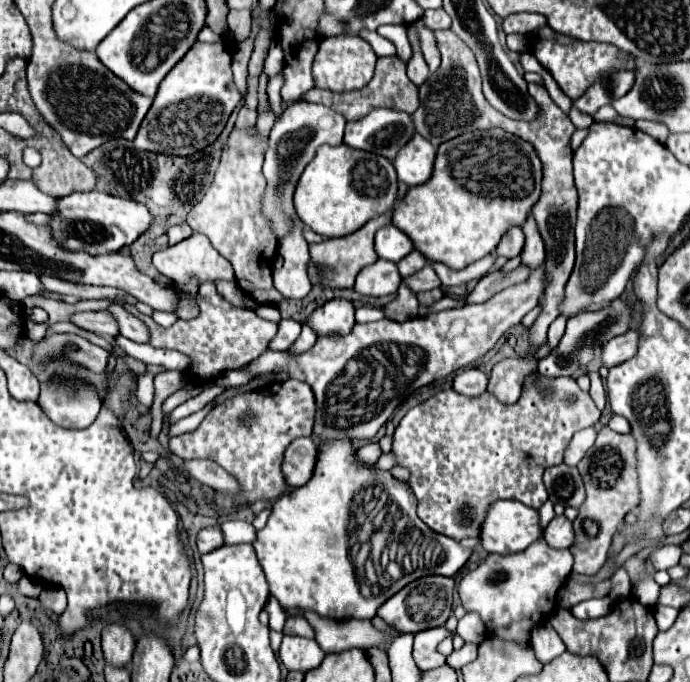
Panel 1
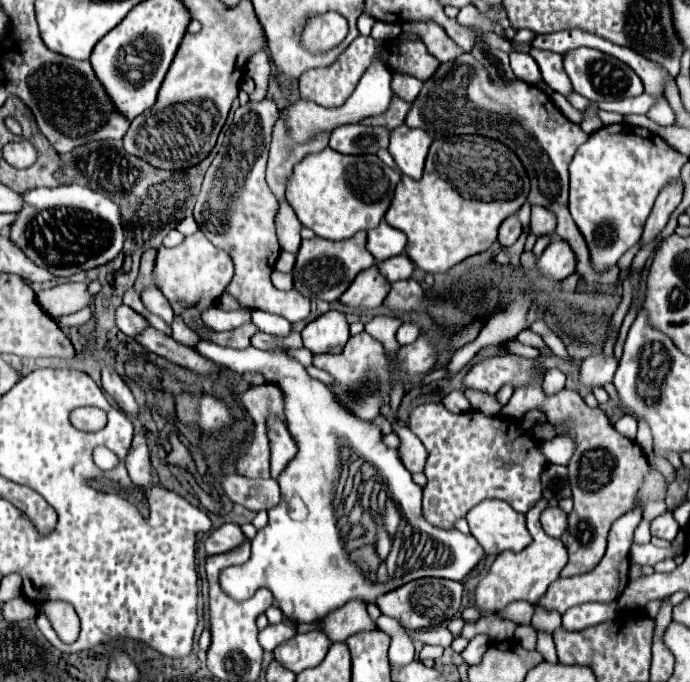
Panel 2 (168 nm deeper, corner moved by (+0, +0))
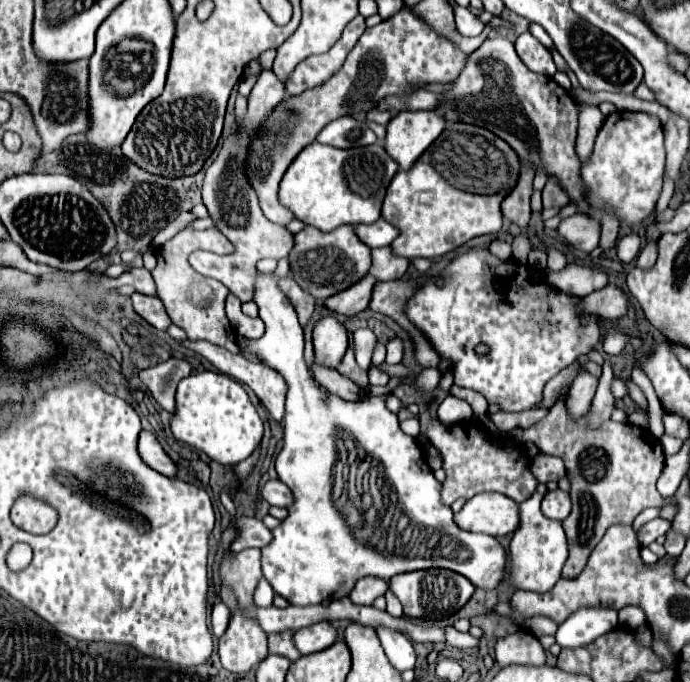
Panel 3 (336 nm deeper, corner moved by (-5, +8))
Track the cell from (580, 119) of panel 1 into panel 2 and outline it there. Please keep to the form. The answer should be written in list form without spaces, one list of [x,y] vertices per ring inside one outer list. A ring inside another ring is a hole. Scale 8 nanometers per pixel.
[[[530,47],[530,55],[536,59],[536,63],[538,63],[540,71],[542,71],[544,81],[554,91],[558,91],[562,95],[568,95],[572,91],[570,79],[564,73],[564,67],[562,67],[562,57],[558,53],[548,53],[548,51],[540,51],[536,47]]]

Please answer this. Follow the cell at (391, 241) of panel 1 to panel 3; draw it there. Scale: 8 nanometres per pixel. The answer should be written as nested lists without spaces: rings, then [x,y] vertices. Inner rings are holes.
[[[379,219],[373,225],[355,225],[355,231],[361,237],[361,241],[365,245],[369,245],[371,249],[375,249],[375,247],[387,247],[399,235],[399,229],[393,227],[391,223],[387,223],[385,219]]]

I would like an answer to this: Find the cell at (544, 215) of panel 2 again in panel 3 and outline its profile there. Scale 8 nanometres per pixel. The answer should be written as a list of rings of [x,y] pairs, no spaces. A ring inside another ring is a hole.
[[[547,181],[545,189],[543,189],[543,207],[565,207],[569,203],[569,197],[565,197],[565,191],[561,189],[561,185],[557,185],[557,181]]]

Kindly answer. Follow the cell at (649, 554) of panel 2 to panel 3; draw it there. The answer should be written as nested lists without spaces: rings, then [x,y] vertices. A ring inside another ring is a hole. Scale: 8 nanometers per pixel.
[[[647,508],[641,511],[641,513],[637,515],[637,519],[633,521],[633,529],[635,529],[635,531],[639,531],[639,529],[641,529],[645,523],[648,523],[649,521],[658,517],[659,513],[659,508]]]

